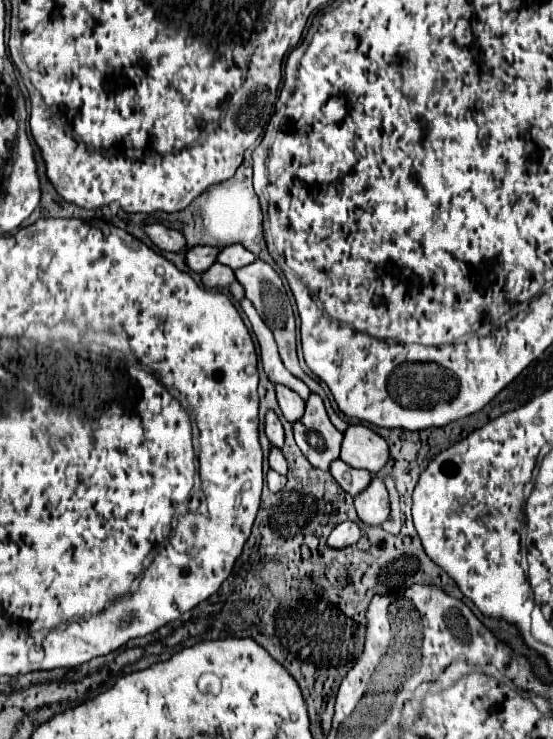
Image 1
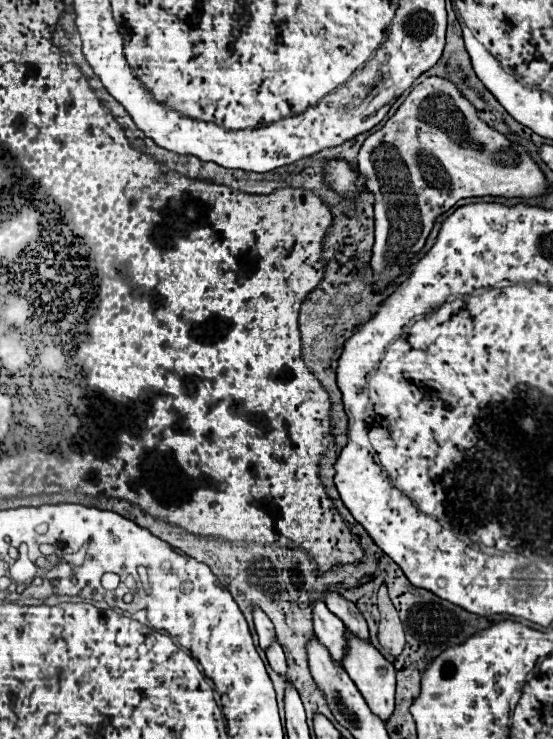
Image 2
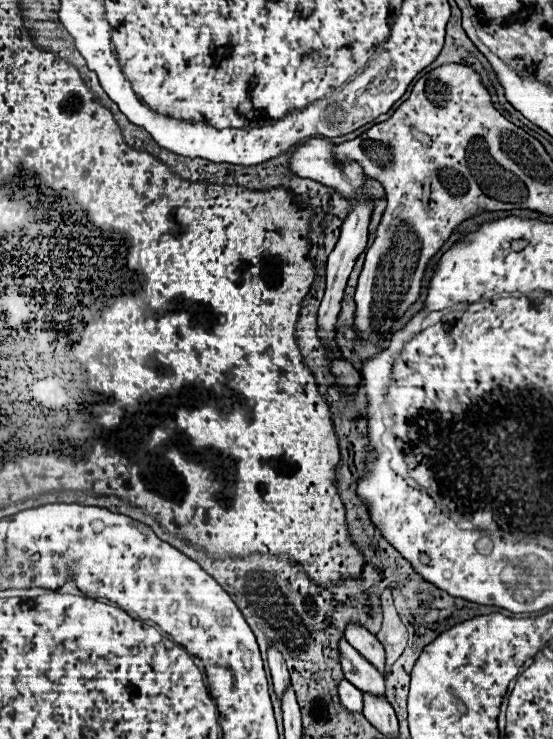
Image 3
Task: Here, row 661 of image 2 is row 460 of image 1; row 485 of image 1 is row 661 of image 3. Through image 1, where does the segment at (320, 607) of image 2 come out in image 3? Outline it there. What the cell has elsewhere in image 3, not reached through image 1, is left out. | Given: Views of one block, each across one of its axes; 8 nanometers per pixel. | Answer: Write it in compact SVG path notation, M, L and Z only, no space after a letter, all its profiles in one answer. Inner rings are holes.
M340 638L340 666L344 672L344 678L350 680L354 686L358 686L362 692L372 694L384 694L384 674L378 672L366 658L354 650L346 638Z

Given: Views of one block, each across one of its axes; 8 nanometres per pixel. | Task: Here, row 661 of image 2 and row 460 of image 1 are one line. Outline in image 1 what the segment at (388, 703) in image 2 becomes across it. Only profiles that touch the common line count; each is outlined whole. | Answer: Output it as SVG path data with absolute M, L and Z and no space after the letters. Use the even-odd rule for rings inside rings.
M350 424L344 432L340 458L354 468L366 468L376 474L388 460L388 444L370 428Z

